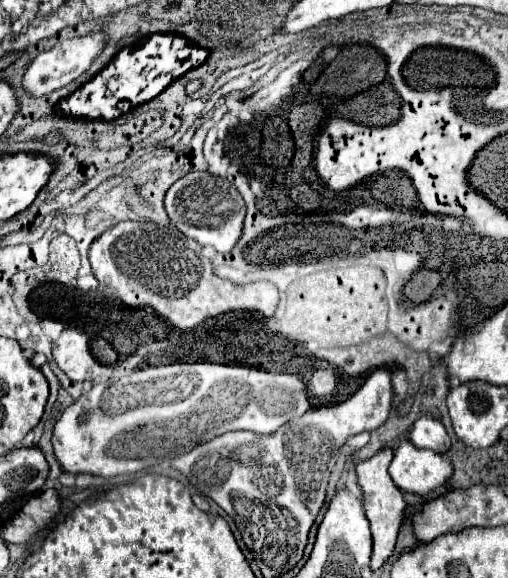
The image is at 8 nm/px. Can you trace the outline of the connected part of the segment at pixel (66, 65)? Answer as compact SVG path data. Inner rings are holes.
M98 30L98 32L86 34L86 36L68 38L68 40L60 42L60 44L56 44L54 48L40 52L34 58L34 62L30 64L30 68L26 70L26 74L24 74L24 88L32 96L44 96L44 94L50 94L50 92L58 90L58 88L70 84L72 80L76 80L78 76L82 76L94 64L94 60L106 48L106 42L108 42L106 32L104 30Z

